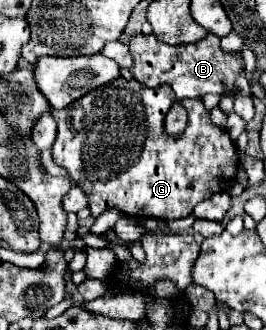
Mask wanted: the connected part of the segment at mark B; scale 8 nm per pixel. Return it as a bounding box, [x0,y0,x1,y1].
[129,33,245,99]

